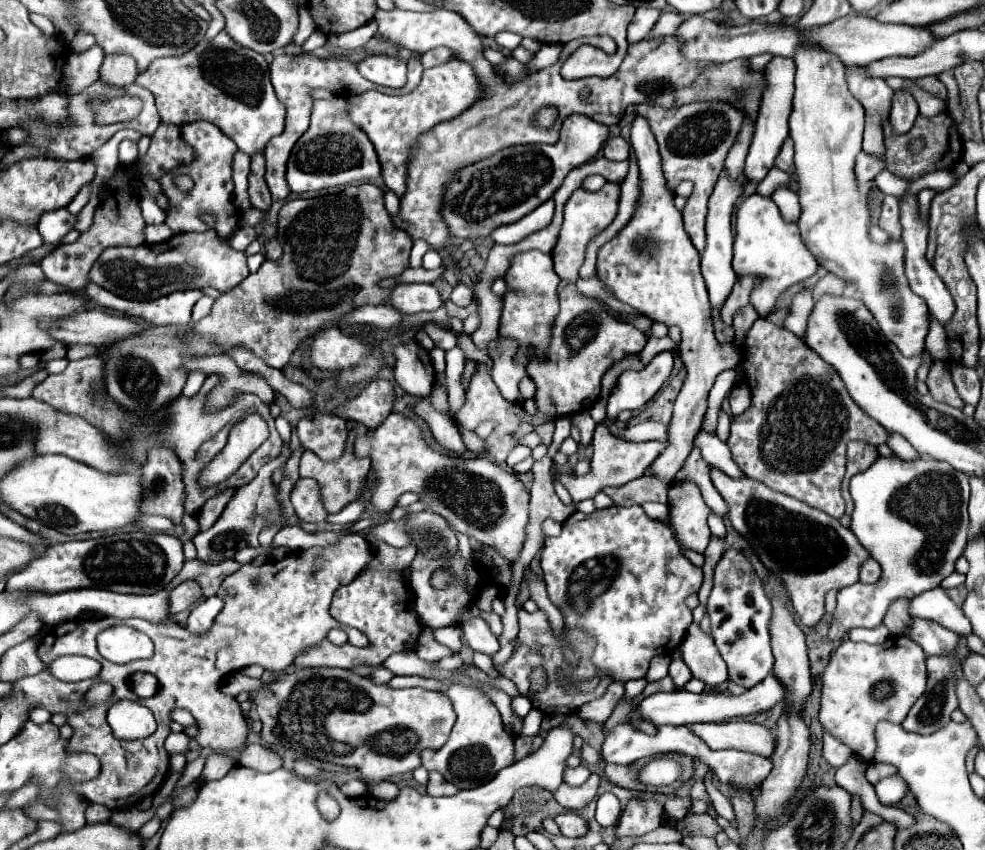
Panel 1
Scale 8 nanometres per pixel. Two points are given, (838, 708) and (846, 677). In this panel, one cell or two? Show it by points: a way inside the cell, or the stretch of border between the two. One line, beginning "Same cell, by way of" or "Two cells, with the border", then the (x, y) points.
Same cell, by way of (846, 693)

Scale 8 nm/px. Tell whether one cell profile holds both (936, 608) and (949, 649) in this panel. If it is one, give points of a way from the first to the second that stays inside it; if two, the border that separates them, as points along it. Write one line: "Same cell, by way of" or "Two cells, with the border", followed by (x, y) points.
Two cells, with the border (912, 618), (920, 618), (921, 620), (935, 621), (937, 624), (942, 625), (942, 627), (945, 627), (946, 629), (958, 632)

